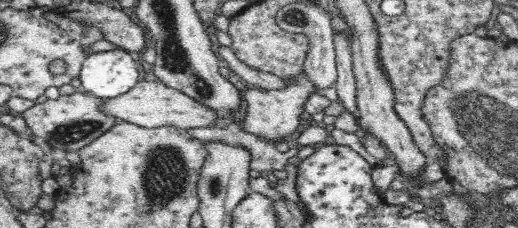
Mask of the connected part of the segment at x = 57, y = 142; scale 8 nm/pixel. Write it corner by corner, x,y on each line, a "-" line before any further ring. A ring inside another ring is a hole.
79,91
70,95
60,95
56,100
48,99
25,110
20,117
26,120
31,132
38,137
46,137
46,143
54,150
79,152
104,132
118,123
114,116
99,111
103,99
91,93

